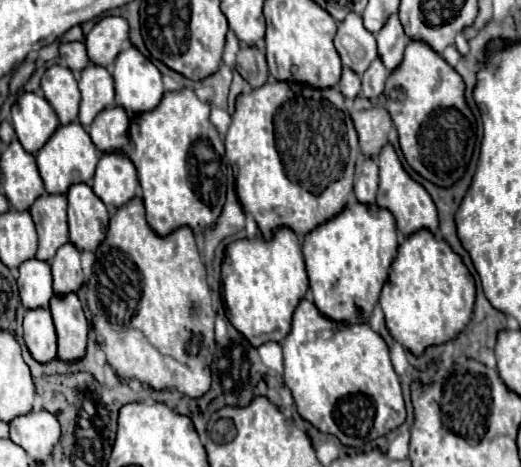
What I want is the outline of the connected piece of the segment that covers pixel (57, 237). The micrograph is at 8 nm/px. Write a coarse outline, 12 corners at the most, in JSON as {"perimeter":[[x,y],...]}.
{"perimeter":[[44,193],[30,207],[38,261],[68,243],[66,197]]}

